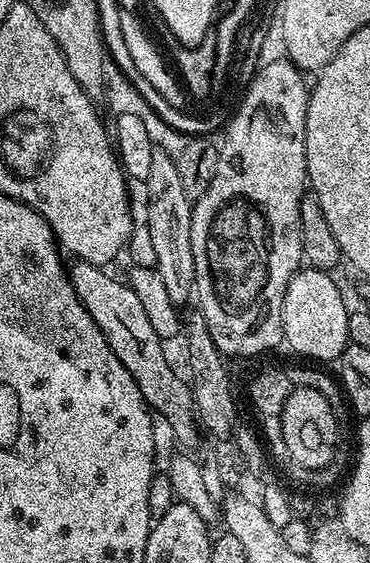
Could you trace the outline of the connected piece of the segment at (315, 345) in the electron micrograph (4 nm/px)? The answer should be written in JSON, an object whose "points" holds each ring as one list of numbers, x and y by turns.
{"points":[[310,267,300,268,289,283,283,300,283,340,286,348,303,357,334,362,335,357,349,344,347,315,349,305,343,302,343,293,330,272]]}

